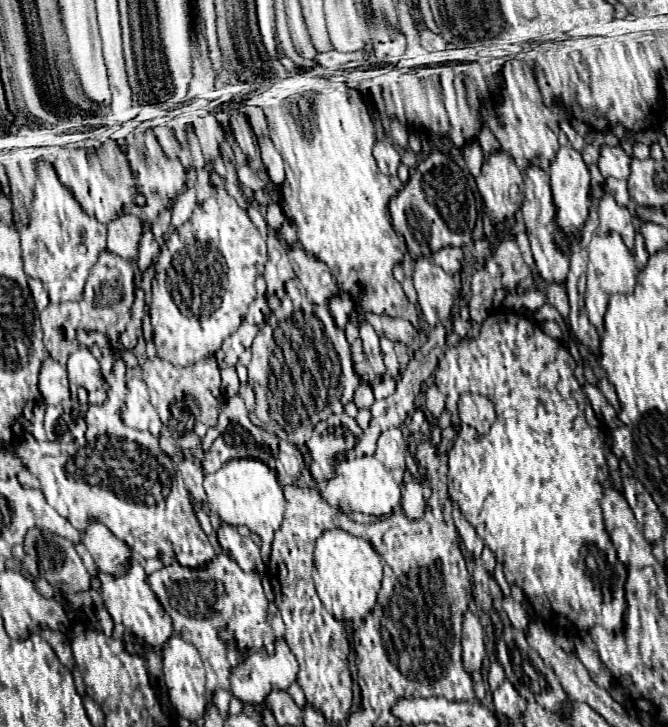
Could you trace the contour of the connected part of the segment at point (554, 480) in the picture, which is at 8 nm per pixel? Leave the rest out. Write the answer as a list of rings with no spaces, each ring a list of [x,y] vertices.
[[[506,312],[506,316],[504,314],[492,314],[492,316],[488,316],[484,322],[482,322],[482,328],[480,328],[480,334],[478,334],[478,338],[464,338],[460,344],[456,347],[448,347],[443,357],[439,360],[436,372],[434,372],[434,378],[436,378],[436,386],[438,386],[438,390],[440,392],[444,392],[446,394],[446,404],[456,404],[458,402],[458,396],[460,396],[460,392],[480,392],[480,394],[484,394],[492,404],[494,404],[494,408],[496,408],[496,420],[494,420],[494,424],[492,424],[492,430],[488,432],[488,436],[484,436],[484,440],[473,439],[473,428],[470,426],[461,426],[461,433],[458,434],[452,448],[448,451],[448,494],[450,498],[454,498],[454,502],[460,506],[460,512],[466,516],[466,520],[474,526],[474,530],[478,532],[478,536],[484,540],[484,544],[494,552],[494,556],[500,560],[500,562],[504,562],[504,576],[506,576],[506,580],[510,582],[510,584],[516,584],[516,586],[520,586],[522,590],[524,590],[524,594],[526,594],[526,598],[530,600],[530,604],[534,606],[534,610],[536,610],[536,614],[540,616],[540,618],[548,618],[548,614],[550,612],[554,612],[554,614],[562,614],[564,618],[568,618],[578,630],[588,630],[588,628],[592,628],[594,624],[600,624],[600,622],[596,622],[596,614],[602,614],[602,616],[608,616],[608,614],[612,614],[612,616],[618,616],[618,620],[616,620],[616,628],[614,628],[614,632],[620,632],[620,628],[622,628],[622,616],[624,616],[624,610],[626,610],[626,600],[624,600],[624,582],[626,582],[626,568],[624,566],[620,566],[618,564],[618,558],[616,558],[616,550],[614,550],[614,546],[612,546],[612,542],[610,542],[610,536],[608,536],[608,532],[604,530],[604,522],[602,522],[602,508],[600,508],[600,500],[602,500],[602,496],[604,496],[604,482],[608,480],[608,476],[610,476],[610,470],[608,470],[608,462],[606,462],[606,435],[607,431],[603,427],[602,423],[598,418],[596,418],[596,414],[594,414],[594,410],[592,410],[592,406],[590,406],[590,400],[586,398],[586,394],[582,392],[582,388],[580,388],[580,384],[576,382],[576,376],[574,376],[574,370],[576,370],[576,362],[574,362],[574,358],[570,356],[570,352],[562,346],[562,342],[560,340],[554,340],[552,342],[552,338],[550,336],[546,336],[542,330],[540,330],[540,326],[536,324],[536,322],[532,322],[532,320],[524,320],[526,316],[522,316],[522,314],[518,314],[518,312]]]

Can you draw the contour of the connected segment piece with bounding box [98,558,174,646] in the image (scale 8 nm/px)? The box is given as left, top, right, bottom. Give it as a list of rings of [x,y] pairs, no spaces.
[[[130,558],[128,562],[128,570],[122,576],[114,576],[114,574],[104,574],[98,572],[98,580],[102,584],[102,600],[106,604],[106,608],[120,608],[122,614],[122,624],[134,632],[134,636],[144,638],[144,642],[148,646],[162,646],[168,636],[174,632],[172,630],[172,620],[170,616],[164,612],[164,608],[160,606],[156,594],[152,592],[152,588],[146,582],[146,572],[140,564],[138,558]]]

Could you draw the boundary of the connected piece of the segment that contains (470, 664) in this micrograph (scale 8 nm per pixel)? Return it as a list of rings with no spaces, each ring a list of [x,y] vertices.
[[[468,610],[464,614],[464,630],[462,630],[462,658],[468,672],[480,670],[482,666],[486,654],[484,638],[485,632],[478,614]]]

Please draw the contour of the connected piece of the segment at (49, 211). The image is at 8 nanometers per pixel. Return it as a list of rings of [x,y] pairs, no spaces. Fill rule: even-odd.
[[[38,162],[38,180],[30,206],[30,222],[20,228],[24,272],[42,280],[52,302],[80,302],[84,284],[98,256],[106,250],[106,226],[88,216],[74,194],[58,180],[50,162]]]

